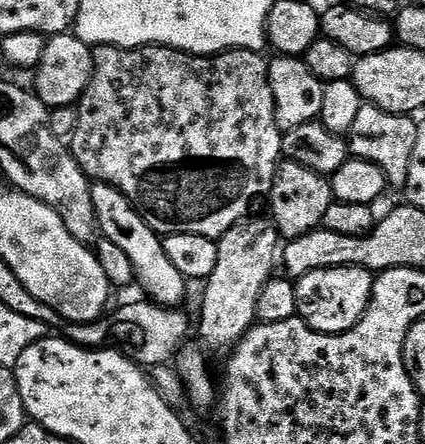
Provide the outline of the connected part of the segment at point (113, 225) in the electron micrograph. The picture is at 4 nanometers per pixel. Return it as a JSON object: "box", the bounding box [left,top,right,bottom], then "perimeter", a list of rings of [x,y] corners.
{"box":[91,183,187,307],"perimeter":[[[100,183],[93,185],[91,191],[91,203],[95,203],[95,215],[100,236],[106,241],[117,244],[127,259],[131,259],[133,276],[136,284],[146,289],[148,296],[156,304],[166,307],[177,307],[185,297],[185,285],[187,278],[175,271],[171,259],[167,259],[164,240],[134,209],[133,204],[125,198],[115,187]]]}

